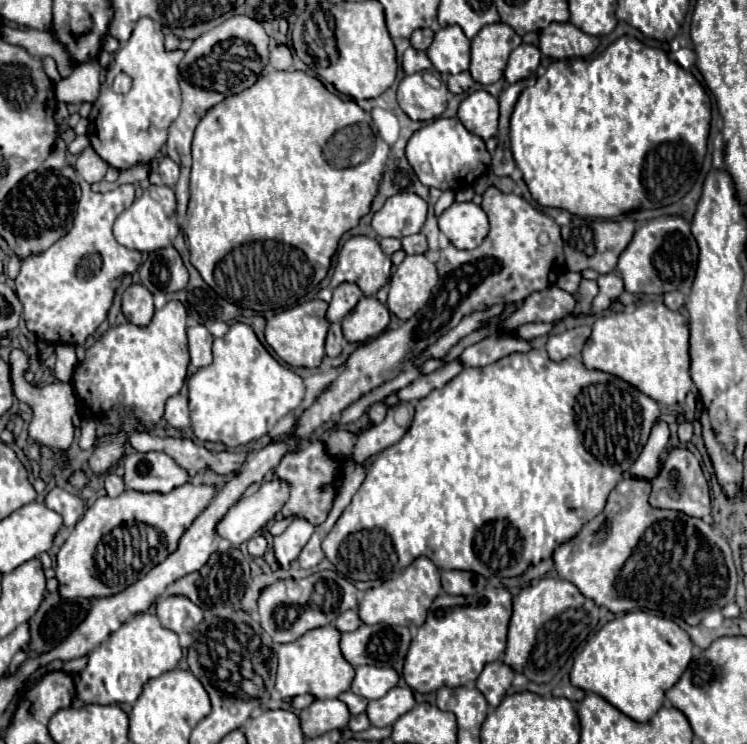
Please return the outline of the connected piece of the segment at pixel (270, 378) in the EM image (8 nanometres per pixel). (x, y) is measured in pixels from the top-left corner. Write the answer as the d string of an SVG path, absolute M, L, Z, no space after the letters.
M236 322L230 326L228 334L214 340L212 346L214 362L206 368L200 368L194 376L188 380L188 394L190 394L190 420L192 428L198 440L202 442L222 442L226 446L240 446L248 444L256 438L262 438L268 434L274 424L286 416L290 410L298 408L304 400L304 382L298 374L294 374L290 368L282 366L278 360L272 358L272 354L260 344L254 330L248 324Z

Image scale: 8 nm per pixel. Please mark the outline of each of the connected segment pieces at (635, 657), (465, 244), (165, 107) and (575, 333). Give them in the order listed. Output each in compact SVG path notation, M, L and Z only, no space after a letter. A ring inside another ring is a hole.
M642 610L616 615L602 626L575 655L570 671L572 686L606 698L636 722L648 722L664 704L664 694L693 660L690 636L672 620Z
M454 202L438 218L440 232L460 250L474 250L486 238L490 224L474 202Z
M150 18L138 20L130 40L116 52L112 66L106 72L106 82L100 88L98 100L92 104L90 114L90 142L94 150L116 170L126 170L132 164L154 162L160 148L166 144L168 126L180 112L180 86L178 64L184 52L164 50L164 34L154 30ZM116 72L132 78L132 88L126 94L112 90Z
M582 324L582 326L576 326L572 330L566 330L562 334L550 336L550 340L546 344L548 356L554 362L562 362L562 360L566 360L570 356L580 356L584 342L590 338L590 332L592 332L592 328Z

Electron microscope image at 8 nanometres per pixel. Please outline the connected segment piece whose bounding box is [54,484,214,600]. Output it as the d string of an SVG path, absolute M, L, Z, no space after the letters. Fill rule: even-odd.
M184 484L168 494L144 494L136 490L124 490L116 498L98 498L80 518L80 522L70 532L68 540L56 556L54 570L60 596L66 600L106 598L126 590L176 548L180 536L188 530L196 516L204 512L212 496L212 486ZM138 524L156 528L156 532L160 534L160 542L156 548L150 548L146 540L138 540Z

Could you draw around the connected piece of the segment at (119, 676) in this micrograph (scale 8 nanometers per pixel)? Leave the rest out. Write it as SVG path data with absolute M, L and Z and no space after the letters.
M138 614L130 618L130 622L122 624L122 628L108 636L90 656L88 666L80 674L78 682L78 698L86 704L118 704L130 702L134 704L136 698L142 694L142 688L148 680L174 670L178 660L182 658L182 650L178 644L178 636L162 628L158 616L154 614Z

